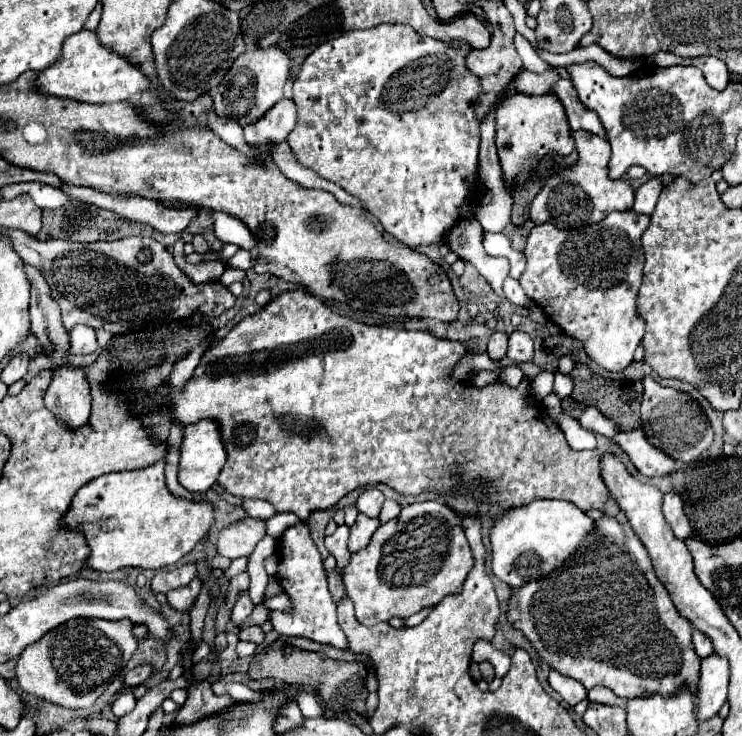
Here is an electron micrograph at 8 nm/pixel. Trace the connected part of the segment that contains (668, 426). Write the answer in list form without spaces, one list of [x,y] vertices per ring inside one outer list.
[[[646,376],[644,378],[644,400],[642,400],[642,428],[648,436],[648,440],[664,450],[668,456],[682,460],[682,462],[692,462],[696,460],[702,452],[706,452],[712,442],[714,442],[714,432],[712,426],[702,412],[700,404],[688,396],[682,394],[674,388],[664,388],[660,386],[654,378]]]

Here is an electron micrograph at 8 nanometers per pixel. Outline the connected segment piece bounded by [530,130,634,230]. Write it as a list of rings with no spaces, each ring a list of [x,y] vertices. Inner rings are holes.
[[[578,130],[572,132],[576,150],[578,150],[578,160],[576,164],[566,170],[564,174],[560,172],[556,178],[550,178],[546,186],[536,194],[532,208],[530,208],[530,218],[534,224],[544,224],[550,222],[556,228],[580,228],[586,224],[600,222],[604,216],[610,212],[622,212],[630,210],[634,204],[634,188],[626,180],[612,180],[608,176],[608,160],[610,160],[610,144],[608,140],[594,138],[594,134]]]

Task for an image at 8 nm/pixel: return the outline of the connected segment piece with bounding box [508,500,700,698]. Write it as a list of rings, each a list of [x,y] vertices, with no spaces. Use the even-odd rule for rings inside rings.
[[[608,500],[606,508],[604,508],[604,514],[606,516],[596,522],[596,530],[586,536],[586,540],[582,542],[578,552],[572,554],[560,568],[556,568],[554,574],[550,574],[550,576],[546,576],[542,580],[530,582],[530,584],[522,586],[520,590],[516,590],[512,594],[510,610],[508,610],[510,624],[514,624],[514,628],[524,632],[524,636],[536,648],[538,656],[550,668],[558,670],[564,676],[570,676],[570,678],[578,680],[586,690],[590,690],[594,686],[606,686],[620,698],[634,698],[634,696],[648,696],[648,694],[654,694],[654,692],[664,694],[664,696],[666,694],[674,694],[682,684],[690,684],[690,688],[696,688],[698,670],[700,670],[700,658],[698,658],[698,654],[694,652],[694,646],[692,646],[692,622],[688,618],[678,616],[678,610],[674,610],[674,602],[670,602],[670,594],[666,594],[666,588],[662,586],[662,582],[658,582],[658,578],[656,578],[656,574],[652,570],[652,562],[650,562],[650,556],[648,556],[648,550],[642,546],[642,542],[638,540],[638,536],[630,528],[626,516],[614,504],[614,500]]]

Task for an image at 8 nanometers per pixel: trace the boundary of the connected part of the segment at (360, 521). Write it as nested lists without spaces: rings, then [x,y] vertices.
[[[358,514],[356,524],[350,530],[350,540],[348,540],[348,550],[354,554],[362,548],[368,546],[370,536],[374,534],[374,530],[380,526],[380,522],[376,518],[366,518],[364,514]]]

